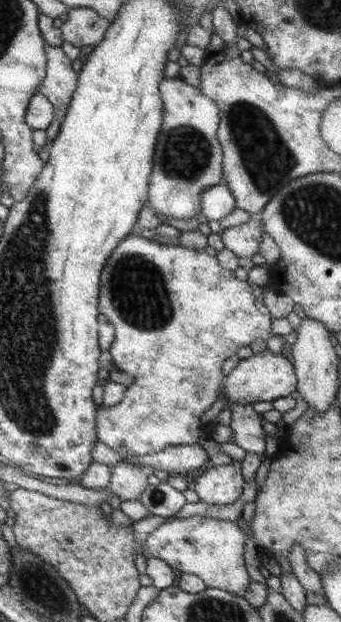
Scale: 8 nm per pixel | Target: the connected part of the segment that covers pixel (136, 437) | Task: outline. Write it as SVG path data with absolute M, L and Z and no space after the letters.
M138 233L130 234L125 241L121 241L121 244L113 250L113 254L110 256L109 261L106 262L102 272L101 312L113 324L115 329L115 340L109 351L113 356L112 362L120 370L132 372L136 384L130 384L130 386L126 387L123 398L130 398L130 400L122 400L118 405L108 408L97 415L97 436L98 441L103 442L106 446L110 446L122 458L126 456L141 457L160 452L169 446L198 443L200 431L202 431L202 416L218 400L218 394L220 394L220 386L222 386L222 380L224 380L224 372L222 372L224 361L236 355L238 348L251 345L254 343L254 340L258 339L267 342L269 338L274 336L270 331L273 320L272 312L265 306L263 300L259 300L250 292L250 286L246 282L242 282L242 280L236 280L234 274L235 272L224 270L218 264L216 256L208 256L208 253L204 252L204 249L188 250L188 248L182 248L182 245L164 246L164 244L158 244L157 241L142 237Z

